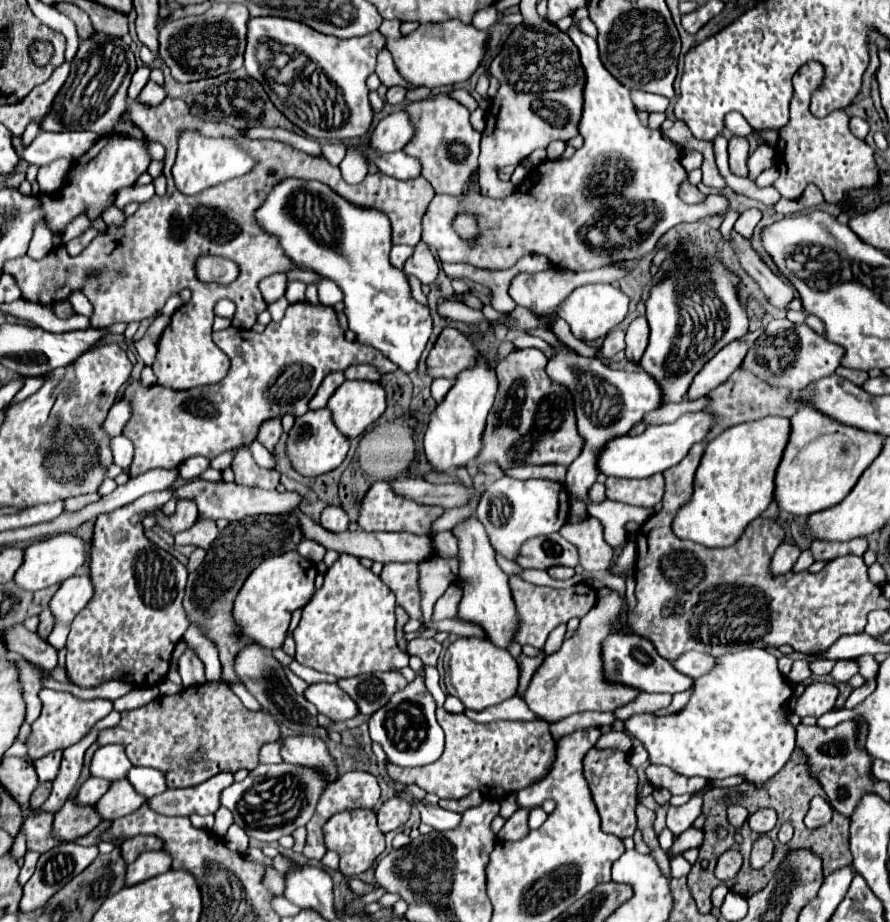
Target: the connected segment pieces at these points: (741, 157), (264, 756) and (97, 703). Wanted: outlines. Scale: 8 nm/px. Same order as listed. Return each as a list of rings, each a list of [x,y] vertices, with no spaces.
[[[732,137],[728,141],[728,155],[730,155],[730,169],[734,175],[746,177],[746,159],[748,159],[748,139],[746,137]]]
[[[266,743],[262,745],[262,751],[260,751],[260,763],[280,763],[282,757],[278,753],[278,747],[280,743]]]
[[[42,689],[40,691],[40,701],[42,701],[42,713],[40,717],[32,723],[32,733],[26,739],[28,747],[28,757],[40,759],[42,755],[56,751],[56,749],[66,749],[80,741],[90,727],[106,717],[112,711],[112,701],[110,699],[78,699],[72,693],[66,691],[52,691],[52,689]]]

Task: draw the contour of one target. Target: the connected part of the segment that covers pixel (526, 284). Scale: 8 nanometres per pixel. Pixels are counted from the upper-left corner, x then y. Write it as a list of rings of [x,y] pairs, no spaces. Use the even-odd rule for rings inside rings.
[[[602,267],[602,269],[594,269],[594,271],[586,271],[586,273],[574,273],[574,271],[566,271],[560,269],[560,273],[544,273],[544,275],[530,275],[530,273],[522,273],[518,277],[512,279],[510,285],[510,295],[516,301],[516,305],[522,305],[526,309],[532,309],[534,313],[542,315],[544,319],[544,329],[550,331],[550,323],[558,313],[558,305],[580,285],[586,283],[618,283],[620,279],[628,277],[634,271],[634,267],[630,269],[622,269],[622,267]]]

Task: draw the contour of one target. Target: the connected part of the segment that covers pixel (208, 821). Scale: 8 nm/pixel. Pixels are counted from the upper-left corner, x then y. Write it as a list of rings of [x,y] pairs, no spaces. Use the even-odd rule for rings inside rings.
[[[197,814],[190,816],[190,821],[194,827],[199,829],[211,830],[214,825],[214,815],[200,816]]]

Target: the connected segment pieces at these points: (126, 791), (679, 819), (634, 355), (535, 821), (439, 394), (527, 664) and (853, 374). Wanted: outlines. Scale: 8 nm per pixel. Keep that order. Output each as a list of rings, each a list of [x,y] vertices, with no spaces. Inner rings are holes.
[[[128,779],[110,783],[110,789],[100,797],[100,801],[94,805],[98,815],[102,819],[114,821],[116,817],[124,817],[132,811],[136,811],[146,799],[134,791],[134,787],[128,783]]]
[[[708,781],[702,791],[696,791],[686,805],[682,805],[682,807],[668,807],[666,827],[668,827],[674,835],[684,833],[688,827],[692,827],[694,819],[696,819],[698,815],[702,815],[702,797],[704,797],[704,793],[706,793],[708,789],[712,789],[712,781]]]
[[[638,317],[628,325],[626,331],[626,359],[638,363],[648,347],[648,321],[646,317]]]
[[[536,808],[530,811],[528,817],[528,825],[530,829],[537,829],[547,819],[548,814],[542,808]]]
[[[434,379],[432,381],[432,397],[440,403],[444,399],[444,395],[450,391],[452,381],[450,379]]]
[[[543,649],[540,652],[540,654],[535,657],[528,657],[523,653],[521,653],[520,655],[521,659],[519,661],[521,675],[519,678],[519,686],[518,686],[518,695],[520,695],[520,697],[524,697],[524,691],[526,691],[533,674],[543,662],[545,656],[546,655]]]
[[[838,367],[836,373],[838,373],[840,377],[844,377],[844,379],[848,379],[848,381],[852,381],[852,383],[858,383],[858,385],[866,383],[866,379],[868,379],[868,373],[866,373],[866,371],[848,369],[848,367]]]

